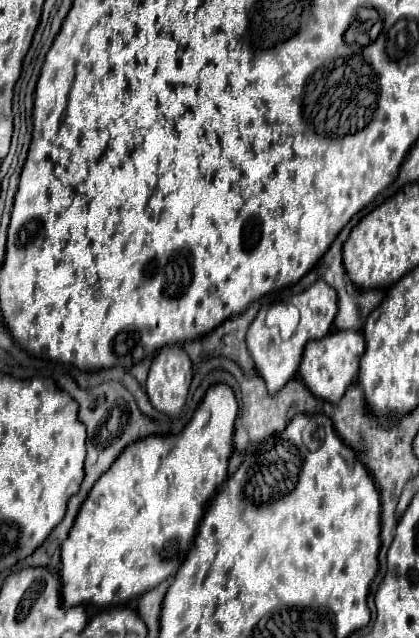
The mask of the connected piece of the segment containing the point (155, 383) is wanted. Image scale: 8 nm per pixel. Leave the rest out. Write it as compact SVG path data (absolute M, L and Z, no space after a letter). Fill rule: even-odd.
M180 345L162 347L152 359L146 393L154 409L176 415L182 411L192 381L192 361Z

